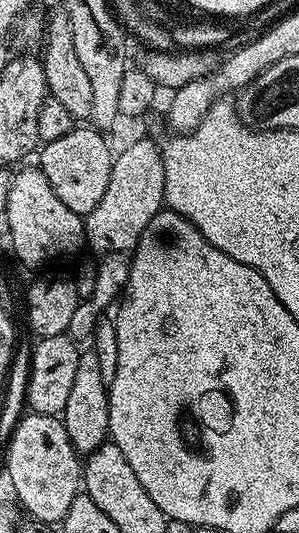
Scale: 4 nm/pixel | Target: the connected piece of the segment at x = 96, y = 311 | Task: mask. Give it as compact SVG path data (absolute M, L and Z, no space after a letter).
M135 140L123 153L111 161L109 186L101 202L85 218L85 244L95 261L97 282L91 296L86 297L73 310L66 335L76 342L90 337L96 325L104 317L107 307L114 305L122 297L129 282L129 270L135 257L141 234L153 222L157 213L165 208L165 166L160 145L151 140Z

